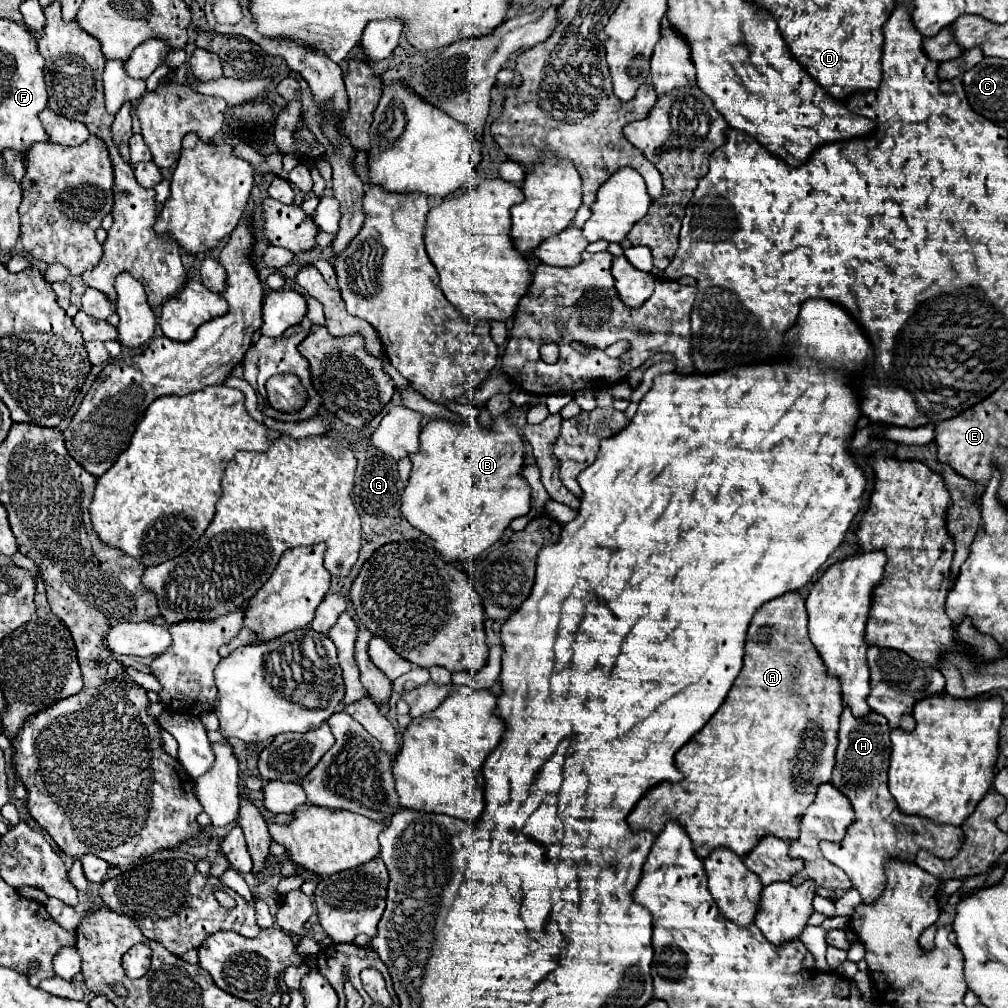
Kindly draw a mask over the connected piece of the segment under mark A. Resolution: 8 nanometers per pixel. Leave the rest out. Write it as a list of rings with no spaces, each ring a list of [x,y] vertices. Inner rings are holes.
[[[788,591],[780,597],[764,603],[754,613],[752,623],[748,627],[748,635],[746,635],[744,667],[742,667],[740,675],[736,677],[728,697],[724,699],[720,709],[712,715],[712,719],[676,753],[676,767],[684,773],[684,779],[680,783],[660,783],[660,785],[654,785],[652,789],[648,789],[648,793],[638,801],[638,805],[628,815],[628,823],[632,825],[632,829],[650,829],[652,833],[660,833],[660,829],[670,819],[678,819],[680,823],[684,823],[684,829],[692,839],[692,845],[694,845],[694,851],[698,857],[706,857],[716,847],[728,847],[736,855],[744,857],[744,853],[748,853],[748,849],[752,849],[752,845],[756,845],[756,841],[764,833],[772,833],[780,839],[796,839],[798,837],[798,825],[800,825],[806,809],[812,805],[818,785],[830,781],[830,775],[832,775],[832,769],[836,763],[834,753],[838,747],[838,717],[844,709],[842,693],[840,693],[840,679],[826,671],[826,665],[824,665],[822,657],[818,655],[816,647],[812,645],[812,641],[806,641],[806,623],[808,623],[808,617],[806,617],[806,607],[804,607],[804,597],[798,591]]]

